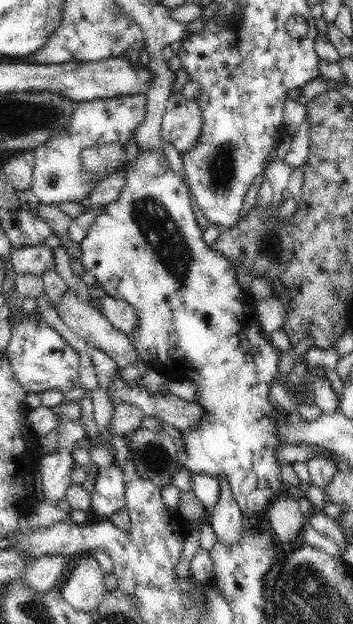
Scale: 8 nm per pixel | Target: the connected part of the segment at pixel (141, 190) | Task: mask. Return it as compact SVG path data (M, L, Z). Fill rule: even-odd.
M139 149L138 157L125 168L125 188L121 190L121 194L117 200L110 202L102 210L101 214L97 215L94 222L90 225L87 235L80 242L81 247L81 264L85 271L89 271L95 277L97 286L103 289L109 297L115 299L125 299L127 304L139 311L139 328L128 334L129 339L133 341L133 347L137 349L137 354L143 363L158 362L167 366L174 366L176 371L183 370L185 379L191 380L196 384L197 398L193 403L197 403L199 407L203 407L205 416L200 418L200 421L186 433L183 433L185 445L186 460L184 468L191 473L201 473L214 477L224 476L230 484L235 500L238 502L240 509L244 513L253 513L263 510L267 506L269 500L277 494L279 487L282 485L281 479L281 464L277 459L277 448L286 444L285 439L279 435L277 431L277 419L280 415L285 415L282 407L275 407L275 404L269 400L270 387L273 385L273 378L277 376L279 370L279 350L273 346L271 336L266 336L262 332L259 325L256 306L254 300L251 300L247 293L241 289L238 284L236 268L229 262L220 252L215 251L213 247L203 239L204 229L199 227L195 214L191 209L188 188L185 186L181 177L177 175L170 167L163 152L158 150L147 150L142 152Z

